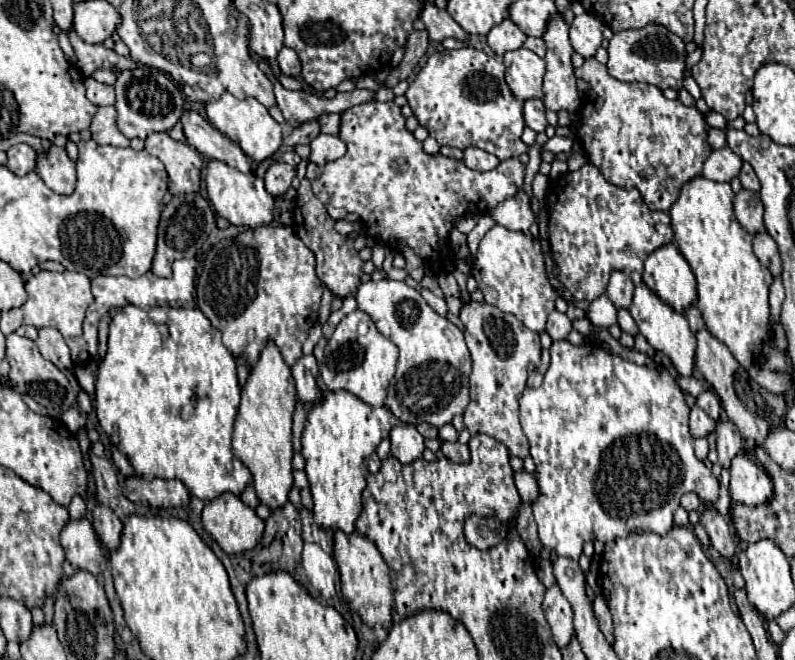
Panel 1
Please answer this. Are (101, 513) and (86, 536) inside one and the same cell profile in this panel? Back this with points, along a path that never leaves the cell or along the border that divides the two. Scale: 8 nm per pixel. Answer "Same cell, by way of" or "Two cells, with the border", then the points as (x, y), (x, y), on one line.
Two cells, with the border (89, 517), (91, 519), (92, 525), (94, 526), (94, 529), (96, 530), (97, 538), (99, 538), (101, 546), (107, 554)

